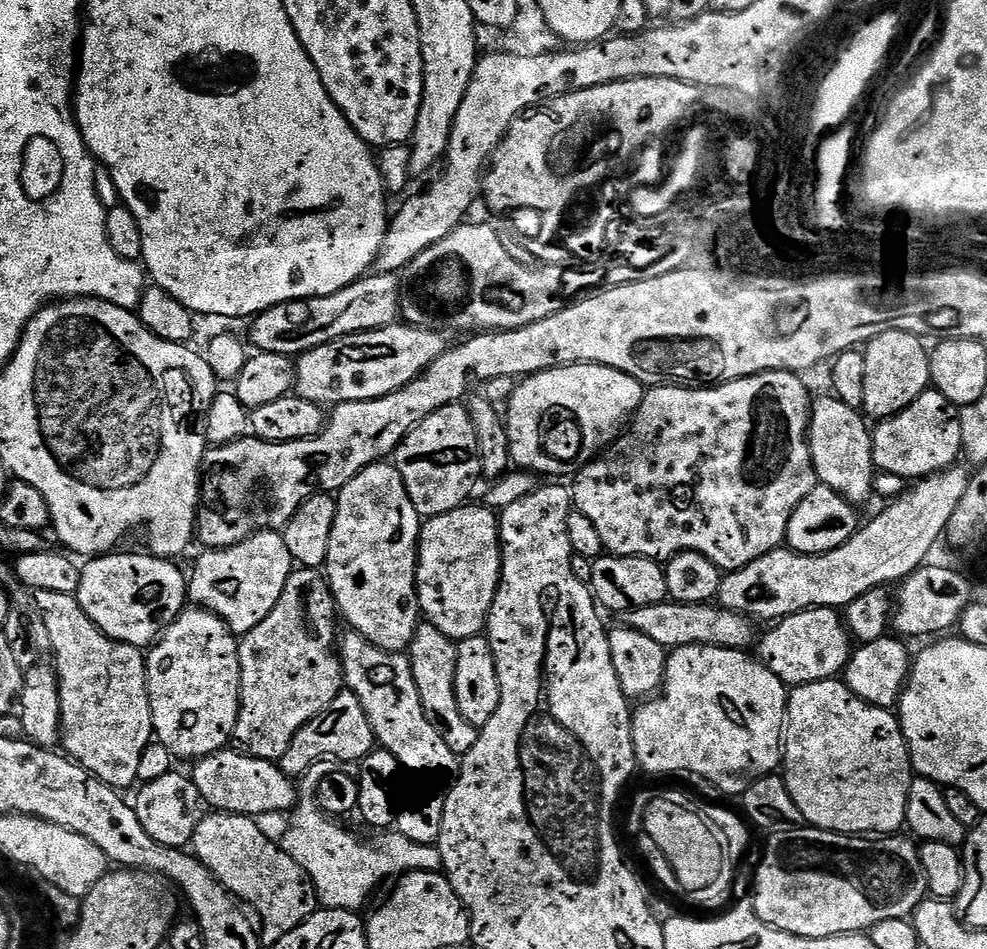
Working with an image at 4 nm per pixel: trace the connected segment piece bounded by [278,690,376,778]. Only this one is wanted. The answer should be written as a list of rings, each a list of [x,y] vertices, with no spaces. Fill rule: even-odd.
[[[345,690],[338,694],[338,698],[334,698],[334,702],[330,702],[330,706],[326,706],[322,714],[318,714],[309,724],[302,726],[302,730],[298,730],[294,742],[290,742],[286,754],[282,754],[278,763],[286,775],[299,778],[306,775],[319,760],[359,762],[373,751],[375,744],[376,736],[366,718],[366,710],[362,710],[362,702],[358,702],[353,692]]]

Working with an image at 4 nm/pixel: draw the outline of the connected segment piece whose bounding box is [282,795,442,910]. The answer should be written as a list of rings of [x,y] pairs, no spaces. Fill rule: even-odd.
[[[311,795],[299,797],[298,803],[291,813],[292,821],[288,824],[288,829],[284,832],[282,847],[285,852],[310,874],[310,878],[316,887],[317,901],[325,908],[347,908],[349,910],[360,910],[360,907],[372,896],[372,891],[379,886],[383,880],[391,881],[406,872],[440,872],[442,865],[440,862],[439,847],[430,844],[419,844],[410,842],[410,838],[402,838],[402,834],[392,830],[381,842],[380,848],[376,844],[367,844],[364,840],[359,840],[352,832],[347,832],[343,828],[343,823],[324,815],[316,806],[316,801]]]

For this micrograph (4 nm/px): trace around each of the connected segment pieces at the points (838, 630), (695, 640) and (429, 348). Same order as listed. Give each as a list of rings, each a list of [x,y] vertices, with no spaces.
[[[811,608],[802,610],[793,616],[786,616],[783,620],[775,621],[768,633],[761,635],[758,640],[758,659],[760,663],[774,674],[789,689],[797,688],[810,682],[822,682],[823,680],[835,680],[848,667],[848,659],[854,651],[854,641],[844,617],[834,608]]]
[[[667,599],[663,604],[654,606],[642,606],[635,608],[633,612],[623,613],[623,627],[633,628],[646,638],[654,638],[658,646],[665,650],[690,646],[691,644],[709,644],[719,648],[739,648],[748,650],[757,643],[758,632],[755,632],[753,621],[747,616],[740,616],[720,607],[719,603],[707,604],[679,604],[674,599]]]
[[[397,322],[373,332],[355,332],[303,352],[295,361],[295,395],[321,406],[377,400],[421,376],[450,346],[445,333]]]

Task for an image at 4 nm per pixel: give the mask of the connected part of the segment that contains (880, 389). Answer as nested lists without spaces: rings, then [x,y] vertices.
[[[881,332],[879,336],[873,336],[867,341],[863,349],[866,358],[866,398],[862,412],[865,417],[879,422],[888,419],[889,416],[896,416],[902,410],[906,410],[910,402],[914,402],[921,394],[929,391],[932,378],[928,369],[930,352],[927,347],[924,349],[924,344],[925,341],[921,337],[909,332]]]

